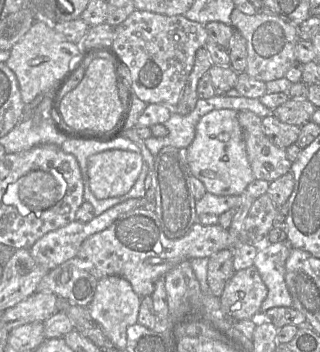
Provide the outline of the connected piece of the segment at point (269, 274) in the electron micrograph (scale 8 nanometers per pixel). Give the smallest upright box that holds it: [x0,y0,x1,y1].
[254,240,292,314]

